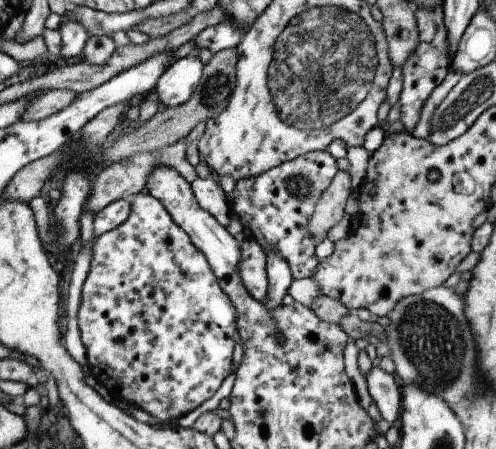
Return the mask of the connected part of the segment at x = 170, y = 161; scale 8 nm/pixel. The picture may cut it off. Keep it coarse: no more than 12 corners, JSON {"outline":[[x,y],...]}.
{"outline":[[186,140],[136,153],[93,180],[86,210],[100,213],[147,188],[156,167],[199,179]]}

